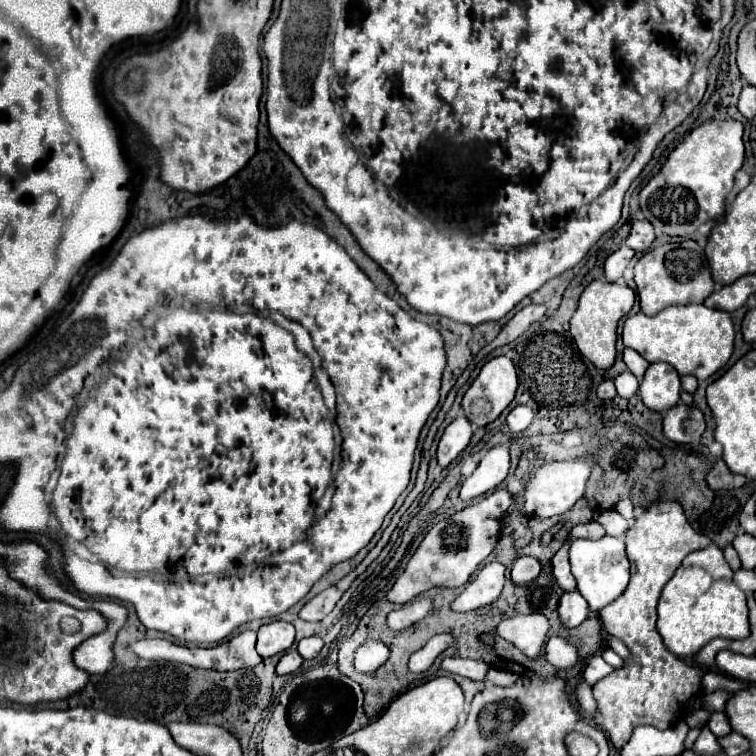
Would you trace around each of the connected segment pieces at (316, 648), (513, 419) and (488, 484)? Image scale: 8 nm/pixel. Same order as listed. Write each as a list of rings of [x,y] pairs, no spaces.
[[[309,636],[309,638],[301,638],[297,644],[297,650],[303,658],[315,658],[323,648],[323,640],[319,636]]]
[[[517,406],[513,408],[509,414],[507,414],[507,426],[511,428],[513,434],[519,434],[523,432],[533,420],[533,410],[531,408],[525,408],[525,406]]]
[[[495,446],[491,448],[475,468],[475,472],[463,482],[459,490],[459,500],[461,502],[471,502],[485,492],[497,488],[509,470],[509,450],[505,446]]]

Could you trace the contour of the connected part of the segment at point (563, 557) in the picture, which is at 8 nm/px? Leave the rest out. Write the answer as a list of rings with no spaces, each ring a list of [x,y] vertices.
[[[569,542],[563,544],[563,548],[553,556],[551,566],[553,566],[553,576],[557,580],[557,584],[565,590],[565,592],[573,592],[575,590],[575,578],[569,570],[569,554],[567,554]]]

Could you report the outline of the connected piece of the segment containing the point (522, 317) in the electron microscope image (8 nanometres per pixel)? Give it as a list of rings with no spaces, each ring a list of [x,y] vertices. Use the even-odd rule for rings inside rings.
[[[529,304],[529,306],[521,308],[521,310],[503,326],[503,330],[497,334],[497,338],[487,346],[485,354],[489,354],[489,352],[493,352],[495,348],[499,348],[499,346],[503,346],[503,344],[509,344],[509,342],[513,342],[515,338],[519,338],[533,322],[541,320],[543,314],[545,314],[545,306],[541,306],[541,304]]]

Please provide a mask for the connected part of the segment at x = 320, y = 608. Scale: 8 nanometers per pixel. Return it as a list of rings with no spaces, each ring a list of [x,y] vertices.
[[[391,524],[389,528],[385,528],[385,532],[381,534],[381,538],[379,538],[379,542],[377,542],[377,546],[373,548],[373,550],[369,550],[369,554],[367,554],[367,558],[353,570],[353,572],[349,572],[349,576],[345,576],[345,578],[341,578],[335,586],[331,586],[331,588],[327,588],[327,590],[323,590],[321,594],[317,594],[315,598],[311,598],[303,608],[301,608],[301,612],[299,612],[299,616],[303,618],[303,620],[307,620],[307,622],[317,622],[317,620],[323,620],[333,608],[335,608],[335,604],[339,602],[339,598],[343,596],[343,592],[351,586],[351,582],[359,576],[359,574],[363,574],[365,572],[365,568],[379,556],[379,552],[383,550],[383,546],[389,542],[389,536],[391,536],[391,532],[393,532],[393,528],[395,528],[395,524]]]

